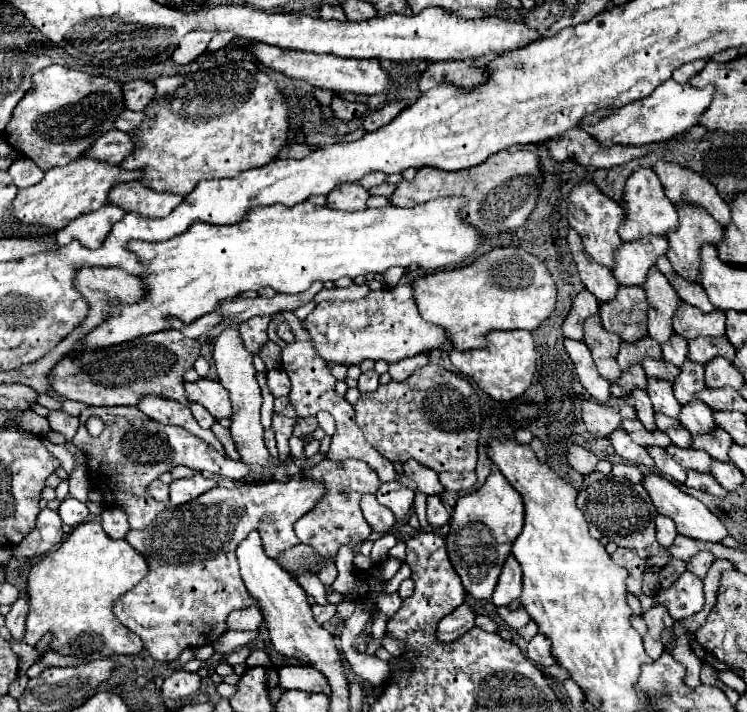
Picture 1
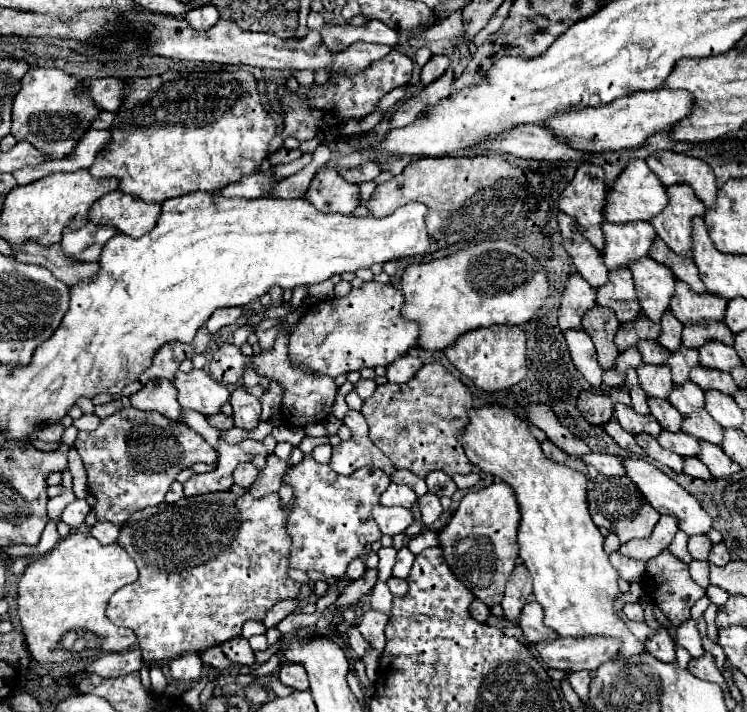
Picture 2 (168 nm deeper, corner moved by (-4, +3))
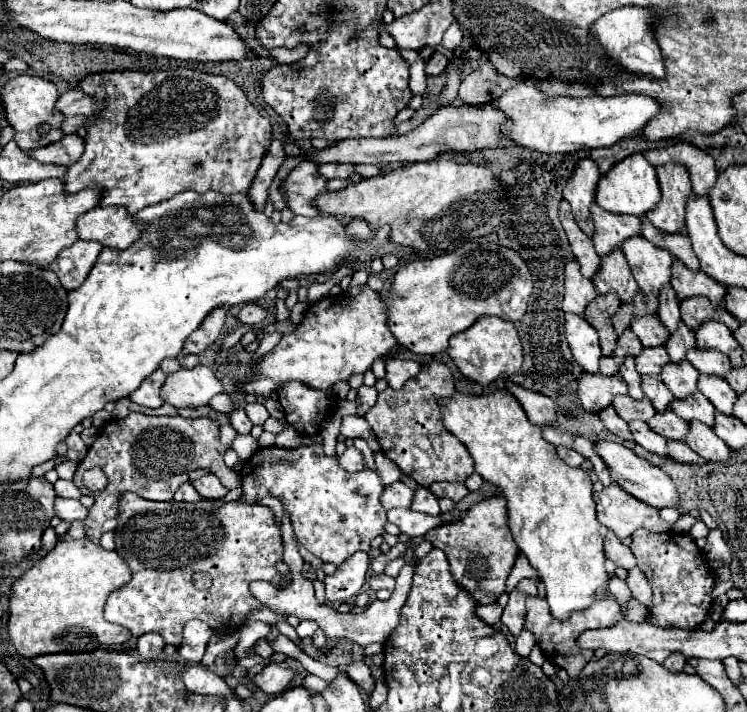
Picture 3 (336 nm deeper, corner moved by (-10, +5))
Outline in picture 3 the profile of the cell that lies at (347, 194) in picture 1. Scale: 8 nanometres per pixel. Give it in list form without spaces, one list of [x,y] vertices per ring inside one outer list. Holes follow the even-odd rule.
[[[301,161],[285,179],[287,203],[293,213],[305,217],[321,215],[315,199],[319,193],[327,193],[327,179],[321,177],[319,165],[313,161]]]

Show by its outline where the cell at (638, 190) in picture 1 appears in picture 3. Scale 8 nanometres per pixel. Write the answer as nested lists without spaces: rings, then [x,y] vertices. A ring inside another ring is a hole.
[[[641,153],[625,157],[615,169],[611,169],[607,175],[603,175],[599,181],[599,193],[595,195],[595,203],[599,207],[603,207],[605,211],[637,215],[637,217],[655,209],[659,201],[661,201],[661,187],[659,187],[657,171]]]

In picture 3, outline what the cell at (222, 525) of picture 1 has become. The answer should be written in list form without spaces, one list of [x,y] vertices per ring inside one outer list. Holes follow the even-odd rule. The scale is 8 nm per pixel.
[[[125,493],[121,499],[119,499],[119,525],[115,529],[115,551],[127,561],[127,565],[131,567],[133,571],[133,577],[131,577],[131,583],[115,589],[107,603],[105,603],[105,619],[111,621],[111,623],[119,623],[123,627],[127,627],[135,637],[141,637],[145,633],[159,633],[167,645],[175,645],[179,647],[181,645],[181,631],[183,631],[183,625],[191,619],[199,619],[203,623],[207,623],[217,635],[229,635],[231,631],[235,633],[237,629],[243,627],[245,619],[249,617],[249,613],[253,609],[261,609],[261,601],[255,599],[249,591],[249,585],[251,581],[267,581],[275,587],[283,587],[283,581],[285,577],[277,571],[277,563],[281,561],[283,557],[283,545],[281,545],[281,533],[279,533],[279,525],[275,523],[275,513],[269,509],[269,507],[263,507],[259,503],[243,503],[243,501],[235,501],[235,503],[223,503],[223,501],[217,501],[217,499],[201,499],[201,501],[195,501],[195,503],[179,503],[179,501],[165,501],[165,503],[157,503],[157,501],[147,501],[147,499],[141,499],[139,495],[135,493]]]

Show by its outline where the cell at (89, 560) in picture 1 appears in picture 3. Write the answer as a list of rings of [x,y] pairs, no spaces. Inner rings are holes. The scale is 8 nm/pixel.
[[[61,537],[53,551],[19,577],[11,587],[9,639],[23,657],[45,653],[81,653],[129,641],[129,629],[105,621],[103,607],[111,591],[131,581],[131,569],[117,555],[91,539]]]

